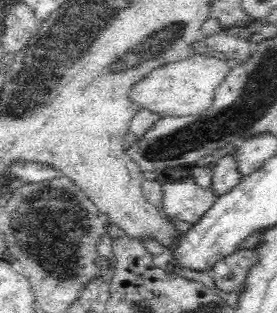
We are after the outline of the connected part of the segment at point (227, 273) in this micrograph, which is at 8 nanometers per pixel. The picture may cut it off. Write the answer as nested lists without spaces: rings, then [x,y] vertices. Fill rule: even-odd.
[[[258,247],[237,250],[218,260],[212,268],[212,279],[216,288],[227,293],[236,292],[243,284],[249,269],[258,263]]]

